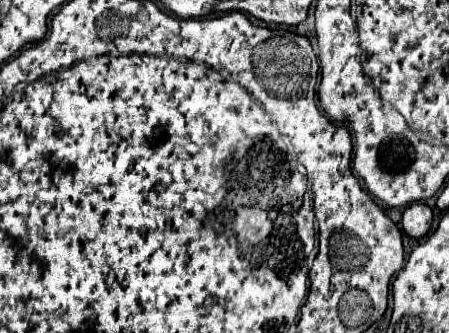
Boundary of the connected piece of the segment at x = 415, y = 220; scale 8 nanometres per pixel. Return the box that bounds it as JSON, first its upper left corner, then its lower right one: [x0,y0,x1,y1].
[403,203,433,237]

